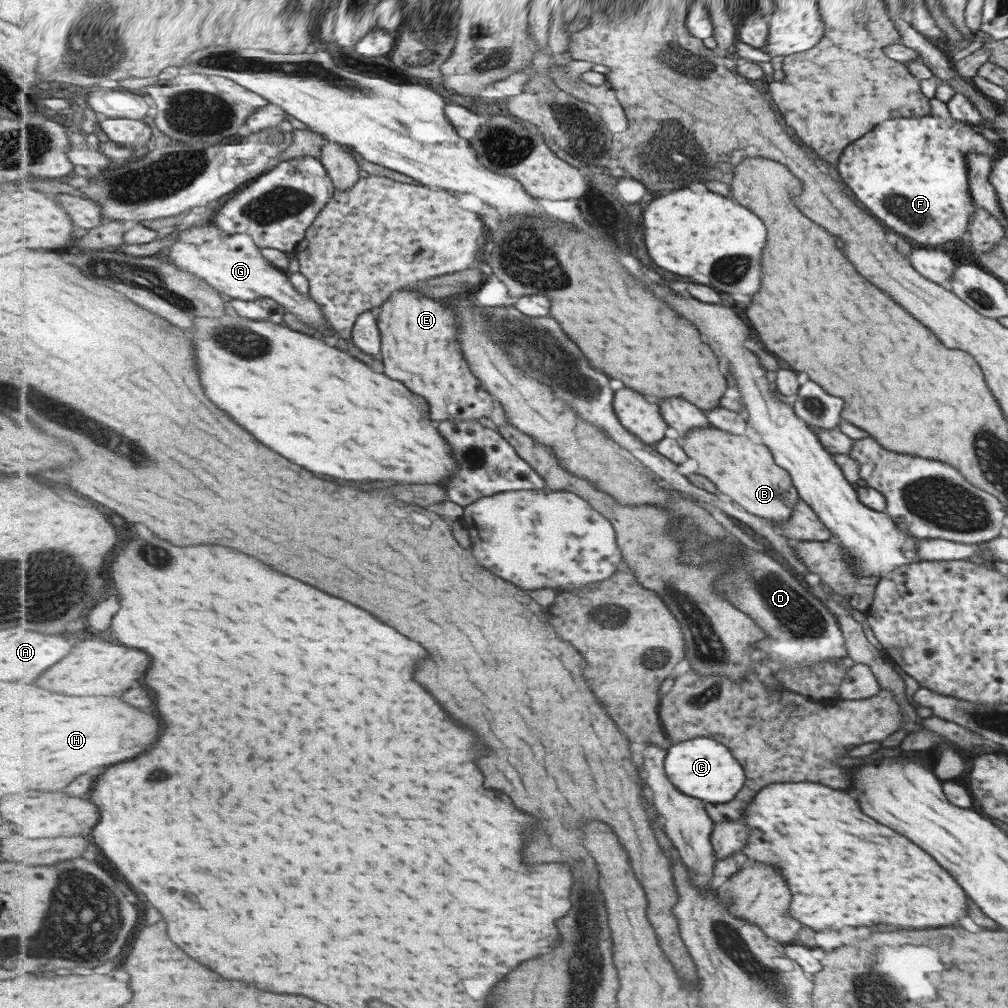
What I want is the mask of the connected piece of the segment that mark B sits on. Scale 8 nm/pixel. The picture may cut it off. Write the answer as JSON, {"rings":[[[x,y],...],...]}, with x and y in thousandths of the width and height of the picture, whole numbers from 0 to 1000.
{"rings":[[[705,422],[689,424],[674,435],[679,449],[690,458],[688,468],[707,478],[717,490],[731,498],[739,508],[759,514],[771,520],[784,514],[792,487],[788,484],[784,469],[768,456],[766,448],[743,430],[723,431]]]}

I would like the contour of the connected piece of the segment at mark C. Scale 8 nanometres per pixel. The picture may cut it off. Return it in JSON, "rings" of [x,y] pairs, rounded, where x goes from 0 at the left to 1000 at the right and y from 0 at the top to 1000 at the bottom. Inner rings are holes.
{"rings":[[[692,730],[672,735],[663,743],[661,765],[666,776],[677,784],[678,788],[705,798],[722,797],[736,784],[740,776],[737,764],[735,764],[736,760],[725,748],[723,742],[705,731]]]}

